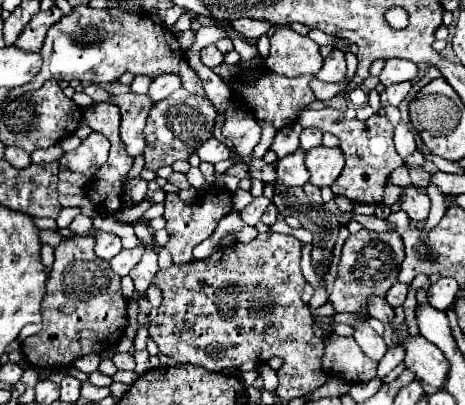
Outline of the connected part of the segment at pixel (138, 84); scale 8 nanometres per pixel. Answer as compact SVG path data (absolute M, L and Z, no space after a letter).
M136 76L130 85L130 91L136 94L147 94L152 79L146 76Z

